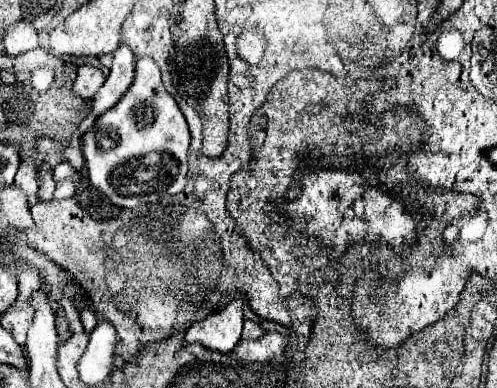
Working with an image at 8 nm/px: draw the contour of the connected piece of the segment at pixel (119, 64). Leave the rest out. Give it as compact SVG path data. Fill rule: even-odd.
M122 44L114 52L110 74L108 74L106 82L100 86L100 90L96 92L96 96L92 100L92 110L90 112L94 116L100 116L106 110L110 110L126 94L126 90L132 86L134 62L136 62L136 58L126 44Z

